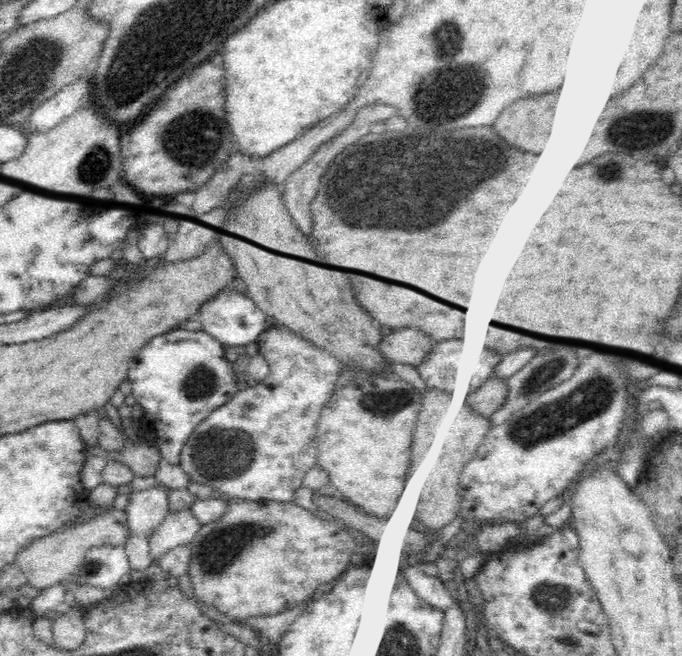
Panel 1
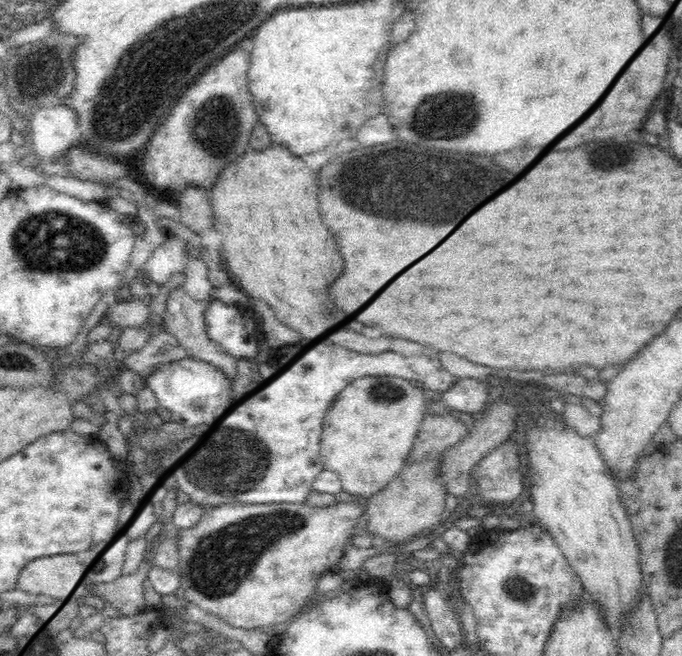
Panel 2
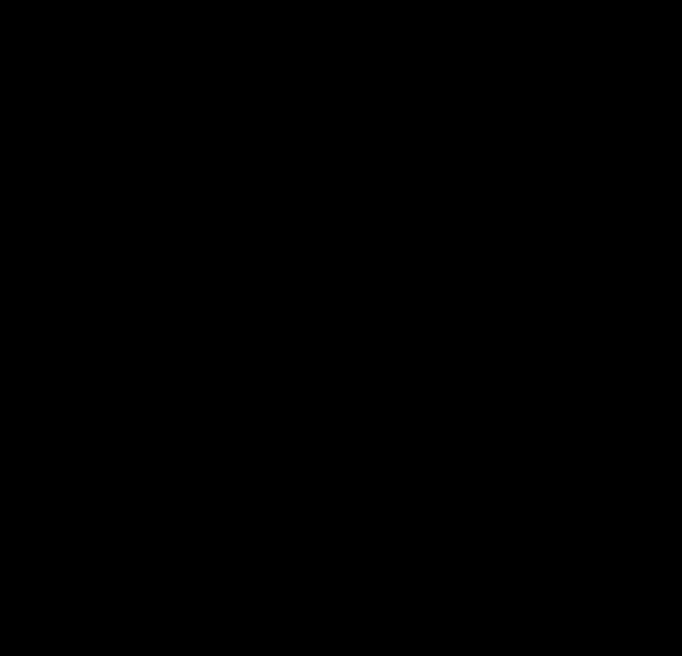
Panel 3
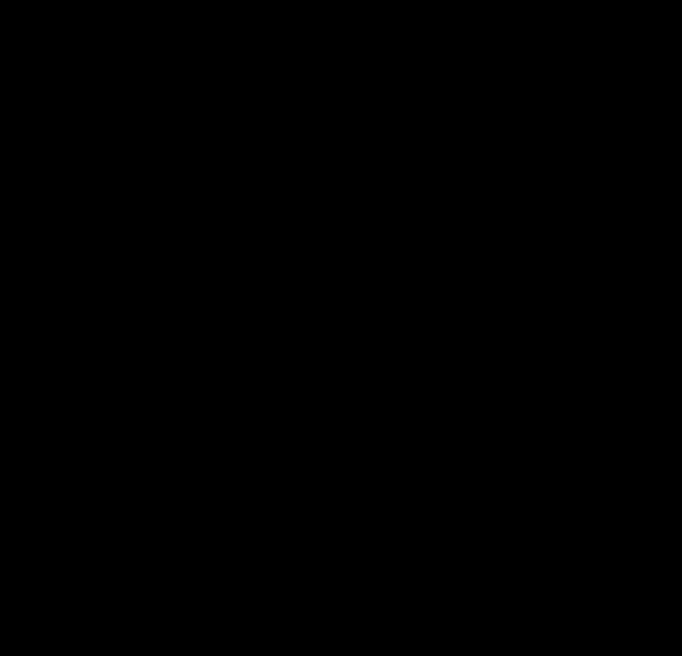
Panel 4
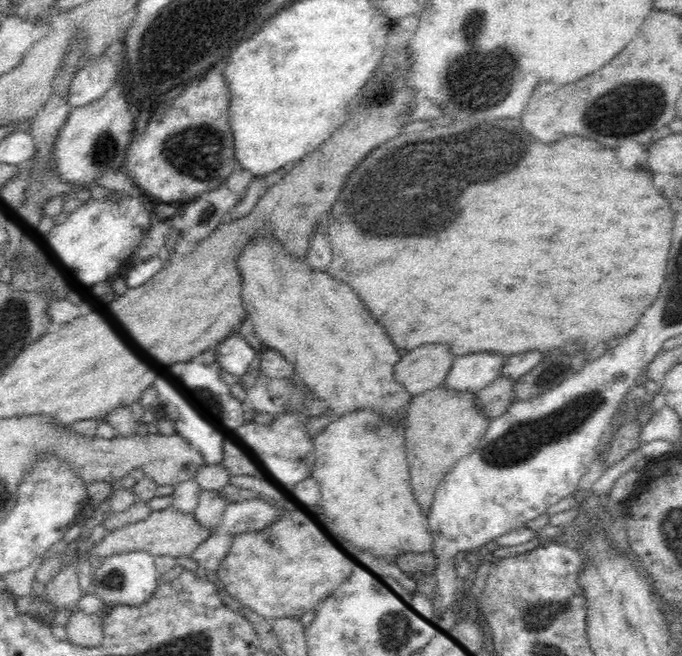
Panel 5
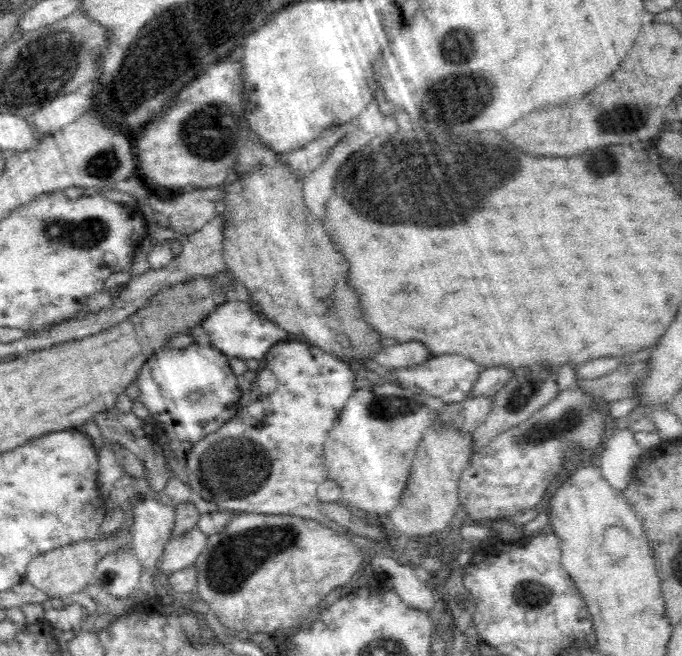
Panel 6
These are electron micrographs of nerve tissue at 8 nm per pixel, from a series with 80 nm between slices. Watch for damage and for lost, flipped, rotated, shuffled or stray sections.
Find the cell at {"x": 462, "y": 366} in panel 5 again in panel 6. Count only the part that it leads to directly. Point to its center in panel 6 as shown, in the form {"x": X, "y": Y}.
{"x": 450, "y": 378}

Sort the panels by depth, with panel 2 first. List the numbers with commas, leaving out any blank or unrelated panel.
2, 6, 1, 5

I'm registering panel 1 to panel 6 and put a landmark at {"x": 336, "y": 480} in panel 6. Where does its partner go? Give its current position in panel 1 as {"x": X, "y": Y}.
{"x": 329, "y": 469}

